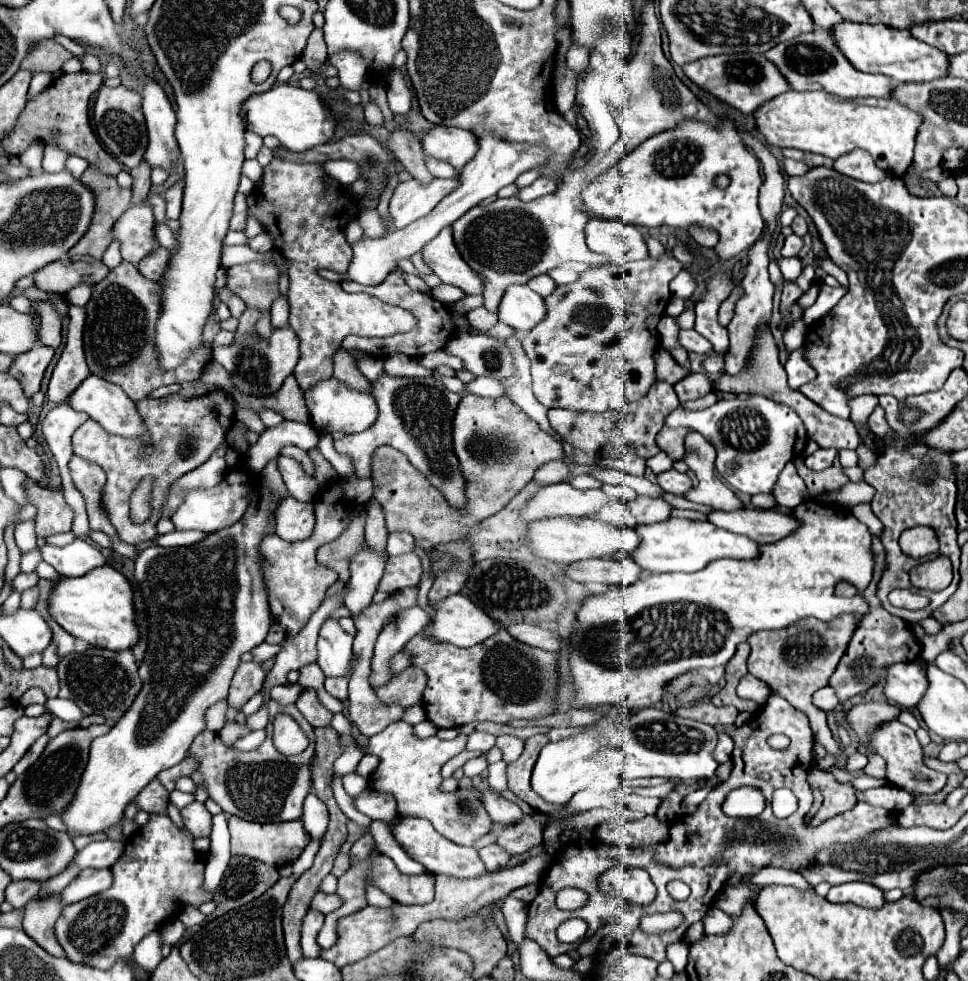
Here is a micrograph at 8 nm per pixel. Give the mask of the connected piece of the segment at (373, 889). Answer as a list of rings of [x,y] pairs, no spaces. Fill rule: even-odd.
[[[367,882],[367,886],[365,886],[365,896],[367,896],[369,904],[377,904],[381,908],[389,908],[393,904],[393,900],[385,892],[381,892],[377,886],[373,886],[371,882]]]

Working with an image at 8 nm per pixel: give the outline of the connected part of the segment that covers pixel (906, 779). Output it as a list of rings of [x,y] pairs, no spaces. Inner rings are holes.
[[[899,720],[881,724],[873,732],[869,748],[871,748],[871,752],[877,752],[877,754],[881,754],[885,758],[885,762],[887,762],[887,778],[889,778],[891,784],[895,784],[899,788],[905,788],[905,790],[909,790],[913,794],[935,794],[935,792],[943,790],[943,786],[947,782],[947,776],[925,766],[925,762],[923,762],[923,750],[921,750],[921,744],[917,742],[915,732],[909,726],[901,724]],[[915,774],[925,774],[929,778],[927,780],[917,780]]]

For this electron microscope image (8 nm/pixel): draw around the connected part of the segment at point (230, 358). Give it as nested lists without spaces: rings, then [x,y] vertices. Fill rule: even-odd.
[[[291,328],[273,330],[269,340],[259,338],[255,332],[251,336],[237,336],[235,344],[219,346],[213,350],[213,360],[217,360],[227,372],[233,376],[233,384],[245,392],[255,396],[267,396],[277,392],[283,380],[293,372],[299,360],[299,340]]]

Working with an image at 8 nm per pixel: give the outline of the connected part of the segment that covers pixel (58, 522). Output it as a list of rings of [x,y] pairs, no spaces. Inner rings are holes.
[[[29,480],[27,484],[29,498],[37,508],[37,536],[47,538],[51,534],[69,532],[75,512],[65,502],[63,490],[45,490],[37,482]]]

